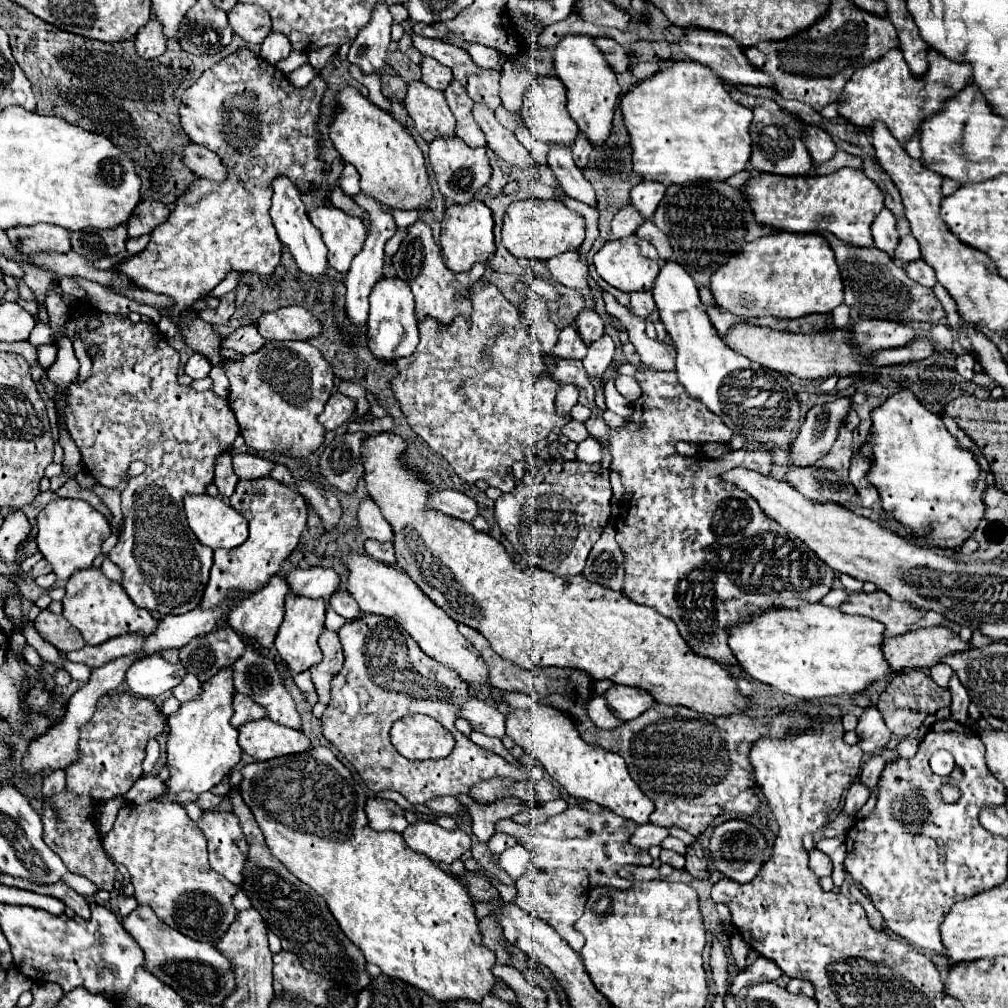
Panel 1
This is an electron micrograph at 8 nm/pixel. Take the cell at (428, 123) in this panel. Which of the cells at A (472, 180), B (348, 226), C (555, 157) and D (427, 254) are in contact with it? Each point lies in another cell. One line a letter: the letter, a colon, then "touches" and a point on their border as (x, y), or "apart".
A: touches (442, 136)
B: apart
C: apart
D: apart

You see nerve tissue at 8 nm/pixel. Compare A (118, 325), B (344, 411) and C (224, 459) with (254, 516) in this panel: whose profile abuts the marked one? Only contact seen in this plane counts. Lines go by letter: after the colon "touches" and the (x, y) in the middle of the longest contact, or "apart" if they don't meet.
A: touches (208, 579)
B: apart
C: touches (234, 489)

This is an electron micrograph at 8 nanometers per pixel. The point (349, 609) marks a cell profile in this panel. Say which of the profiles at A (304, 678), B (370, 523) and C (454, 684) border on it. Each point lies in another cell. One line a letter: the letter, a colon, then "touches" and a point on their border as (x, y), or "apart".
A: apart
B: apart
C: touches (356, 619)

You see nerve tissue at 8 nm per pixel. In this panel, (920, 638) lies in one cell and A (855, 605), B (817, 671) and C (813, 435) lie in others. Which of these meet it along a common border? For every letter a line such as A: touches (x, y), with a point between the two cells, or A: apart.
A: touches (896, 636)
B: touches (884, 656)
C: apart

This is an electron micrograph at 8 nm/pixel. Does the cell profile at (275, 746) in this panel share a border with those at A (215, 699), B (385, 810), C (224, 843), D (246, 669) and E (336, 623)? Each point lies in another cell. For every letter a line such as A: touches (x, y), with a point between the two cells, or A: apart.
A: touches (238, 742)
B: apart
C: apart
D: touches (283, 724)
E: apart

